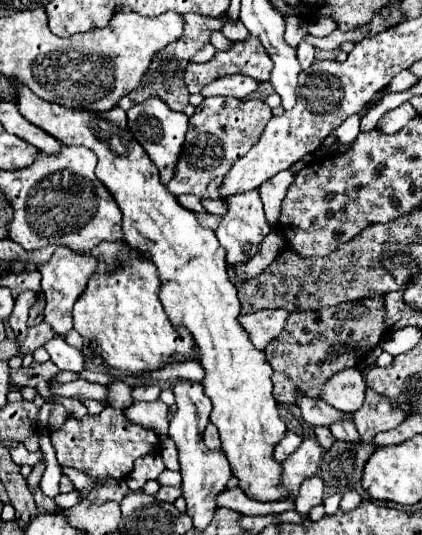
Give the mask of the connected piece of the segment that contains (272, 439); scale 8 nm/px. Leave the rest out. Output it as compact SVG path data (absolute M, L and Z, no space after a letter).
M21 87L17 91L17 105L19 113L33 125L41 127L49 135L53 135L59 143L65 145L83 145L91 149L97 155L97 167L95 175L97 179L111 191L113 199L123 211L123 235L125 241L131 247L139 247L141 253L149 255L149 259L157 265L159 279L161 279L161 289L159 289L159 299L169 315L169 319L175 325L183 325L189 329L193 335L195 343L199 345L201 351L201 367L205 369L205 377L201 385L205 387L205 395L213 401L213 411L211 411L211 423L219 429L221 435L221 449L229 459L231 473L239 481L239 489L249 499L255 501L283 501L287 499L289 491L281 487L283 483L283 467L273 459L275 445L285 437L287 429L285 423L281 421L277 413L277 401L271 395L271 367L265 363L265 353L257 351L251 343L249 337L245 335L245 329L237 323L237 315L241 313L239 299L237 299L237 289L227 277L227 261L225 261L225 249L219 245L215 231L203 227L197 221L197 215L187 211L185 207L179 205L177 197L167 191L165 185L159 181L159 171L145 153L145 149L137 143L133 133L127 127L127 117L121 107L113 107L113 111L105 111L101 115L89 113L89 111L63 111L63 107L57 107L55 103L47 103L39 97L35 97L27 87Z

